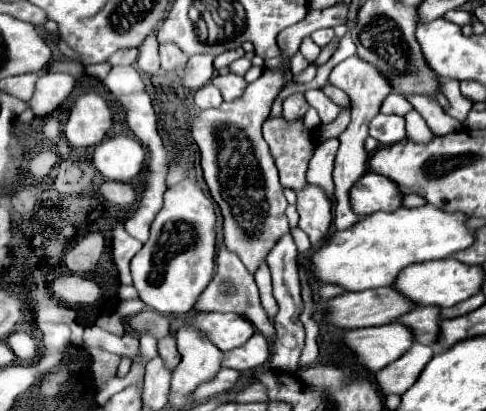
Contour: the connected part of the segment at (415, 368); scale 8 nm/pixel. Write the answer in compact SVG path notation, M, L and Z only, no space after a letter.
M414 344L402 358L388 364L376 374L376 382L384 394L404 394L420 376L424 366L434 356L430 346Z

